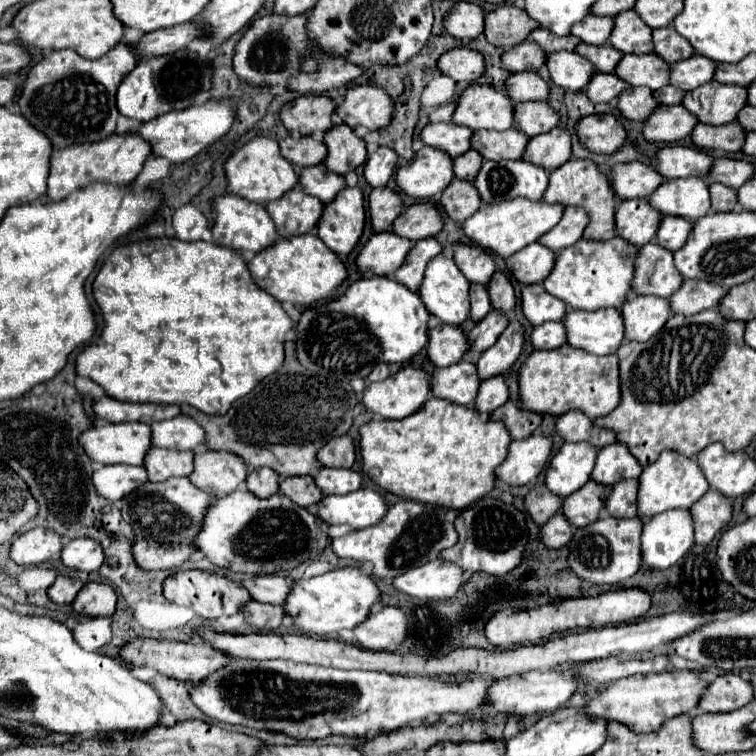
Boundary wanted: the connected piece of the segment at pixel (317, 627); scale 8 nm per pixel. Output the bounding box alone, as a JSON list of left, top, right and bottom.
[283,568,379,638]

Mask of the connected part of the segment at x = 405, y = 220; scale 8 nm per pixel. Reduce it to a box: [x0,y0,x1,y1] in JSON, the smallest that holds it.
[393,202,441,242]

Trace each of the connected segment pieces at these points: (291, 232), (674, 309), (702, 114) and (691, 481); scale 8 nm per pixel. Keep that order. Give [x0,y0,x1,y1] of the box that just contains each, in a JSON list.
[[265,184,323,238],[669,280,725,316],[683,82,747,126],[637,452,709,520]]

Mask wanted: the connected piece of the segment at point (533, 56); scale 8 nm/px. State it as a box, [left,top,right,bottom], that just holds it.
[501,42,543,74]

